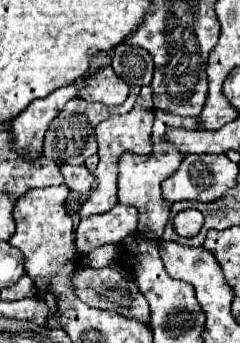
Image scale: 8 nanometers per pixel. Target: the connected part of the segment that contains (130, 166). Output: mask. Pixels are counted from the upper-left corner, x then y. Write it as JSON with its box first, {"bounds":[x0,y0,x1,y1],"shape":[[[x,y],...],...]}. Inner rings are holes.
{"bounds":[119,110,201,240],"shape":[[[155,110],[153,132],[151,132],[153,154],[139,156],[139,154],[133,154],[133,152],[125,152],[119,158],[119,202],[135,206],[139,210],[139,226],[137,226],[139,232],[145,232],[147,236],[153,236],[153,238],[159,240],[163,230],[165,230],[165,224],[169,220],[171,204],[161,198],[161,182],[179,168],[183,156],[171,142],[165,140],[165,132],[169,128],[199,130],[199,126],[201,126],[199,122],[201,122],[201,116],[175,116],[175,114],[169,114],[169,112]]]}

